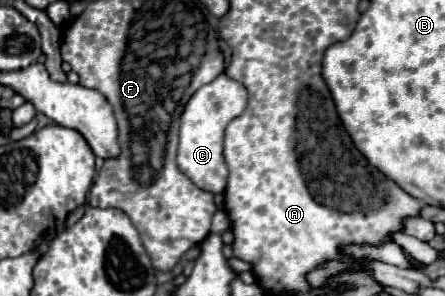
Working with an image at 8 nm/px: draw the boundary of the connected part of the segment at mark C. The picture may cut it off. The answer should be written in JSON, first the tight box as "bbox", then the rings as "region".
{"bbox":[177,73,247,193],"region":[[[221,73],[211,83],[199,87],[193,93],[193,99],[185,105],[179,125],[179,149],[177,149],[177,165],[189,175],[189,179],[203,191],[223,193],[227,187],[227,165],[223,159],[223,133],[229,121],[239,117],[247,107],[247,89]]]}

